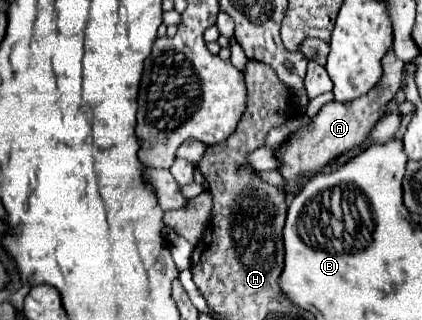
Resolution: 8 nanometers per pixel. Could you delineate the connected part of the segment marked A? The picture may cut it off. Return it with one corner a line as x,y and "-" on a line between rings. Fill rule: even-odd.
388,51
382,59
382,77
376,83
376,87
372,87
368,93
364,93
362,97
358,97
350,103
336,103
336,101
326,103
318,111
318,115
310,121
310,125
306,129
302,129
302,137
298,137
298,141
290,141
290,145
282,145
278,149
278,157
282,157
280,171
288,179
286,191
298,193
300,191
298,175
302,175
306,171
316,173
324,165
328,165
332,161
332,157
338,157
344,151
348,151
356,145
362,145
366,141
374,123
384,115
386,103
396,95
396,91
400,87
400,79
402,79
402,69
404,69
404,63
400,59
396,59
394,51

